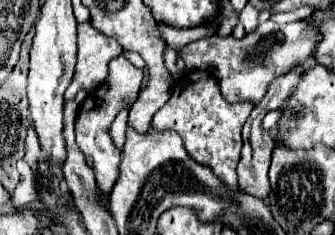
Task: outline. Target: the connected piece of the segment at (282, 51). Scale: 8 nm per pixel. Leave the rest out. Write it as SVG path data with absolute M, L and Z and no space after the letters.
M267 20L259 24L259 28L253 34L247 34L241 40L233 36L211 36L205 40L191 42L181 50L181 58L185 60L185 66L189 66L189 70L205 70L209 66L215 68L219 88L229 102L249 100L257 104L265 96L267 84L271 84L271 80L283 76L283 72L291 72L291 68L297 68L297 64L307 62L307 56L311 54L317 40L317 34L311 28L307 28L301 20L285 26Z

